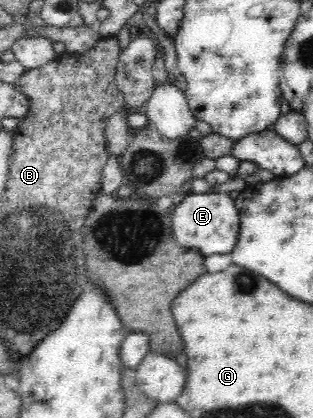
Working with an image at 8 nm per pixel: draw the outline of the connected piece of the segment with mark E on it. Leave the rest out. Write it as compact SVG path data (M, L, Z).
M190 192L173 208L171 227L173 237L181 247L199 249L203 255L225 255L237 243L239 229L239 210L228 193L196 193Z

